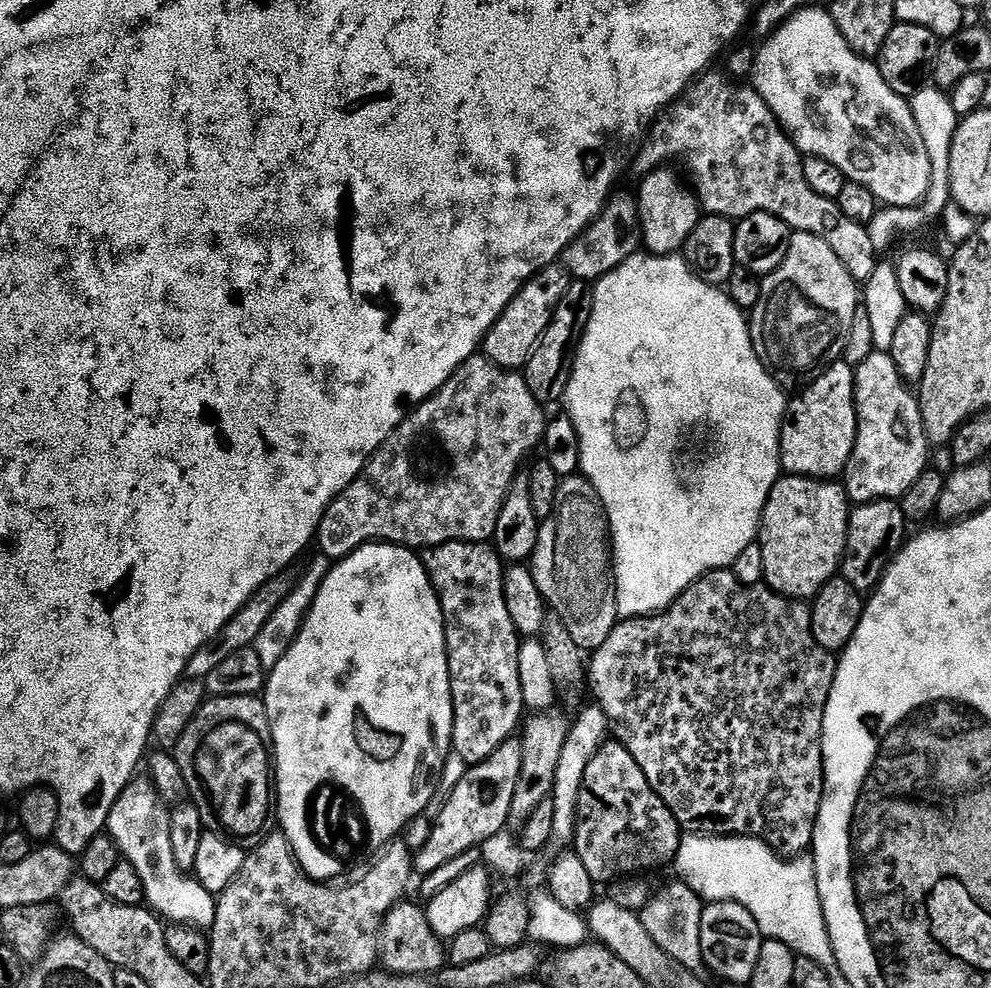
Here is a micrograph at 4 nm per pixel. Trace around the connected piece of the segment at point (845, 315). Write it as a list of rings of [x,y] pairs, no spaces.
[[[793,231],[792,241],[782,266],[778,266],[771,274],[763,277],[760,285],[762,298],[758,306],[750,312],[750,331],[754,350],[762,366],[766,366],[768,373],[775,378],[781,388],[803,390],[844,355],[858,303],[857,281],[852,279],[838,254],[834,254],[834,250],[826,246],[821,236]]]

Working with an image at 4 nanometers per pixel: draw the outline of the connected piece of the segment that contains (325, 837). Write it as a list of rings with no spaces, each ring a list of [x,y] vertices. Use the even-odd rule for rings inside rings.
[[[377,542],[374,544],[364,544],[358,550],[354,550],[344,560],[337,560],[328,569],[328,577],[322,582],[318,594],[312,599],[312,604],[308,608],[308,615],[300,632],[296,636],[295,642],[288,653],[278,662],[278,666],[272,668],[266,676],[266,687],[262,693],[264,705],[268,708],[268,721],[272,724],[272,742],[274,749],[274,812],[280,815],[280,824],[282,835],[288,839],[292,847],[292,853],[300,861],[300,867],[304,872],[311,876],[313,880],[321,882],[339,881],[339,876],[344,876],[351,870],[355,864],[360,864],[363,860],[371,861],[373,859],[372,851],[376,854],[383,853],[393,840],[401,835],[400,831],[411,822],[415,816],[420,816],[428,808],[428,803],[436,796],[436,787],[439,789],[442,784],[444,774],[444,761],[453,755],[452,747],[452,727],[454,726],[454,706],[452,705],[452,683],[450,682],[450,670],[448,669],[448,647],[446,646],[446,634],[444,633],[444,615],[438,594],[430,582],[428,572],[424,568],[423,559],[413,549],[405,546],[403,543],[386,544]]]

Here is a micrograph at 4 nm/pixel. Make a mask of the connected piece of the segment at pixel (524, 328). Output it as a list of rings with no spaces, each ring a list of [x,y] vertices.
[[[557,262],[546,266],[541,272],[535,272],[527,282],[514,294],[514,298],[502,310],[502,314],[494,322],[494,326],[484,336],[482,352],[489,356],[491,363],[505,370],[523,369],[524,363],[538,346],[542,334],[546,334],[546,326],[554,318],[554,310],[558,310],[558,302],[566,294],[570,277],[563,263]]]

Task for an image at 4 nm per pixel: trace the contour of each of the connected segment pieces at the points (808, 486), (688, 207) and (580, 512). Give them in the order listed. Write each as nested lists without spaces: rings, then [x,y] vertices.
[[[781,475],[768,495],[758,533],[767,587],[781,597],[801,602],[819,596],[822,586],[841,571],[849,511],[843,483]]]
[[[668,166],[653,168],[643,177],[638,195],[640,209],[640,234],[642,244],[653,256],[671,256],[683,249],[690,238],[694,226],[702,218],[699,199],[680,185],[680,180],[668,169]]]
[[[583,474],[561,479],[554,510],[550,518],[543,520],[540,525],[536,552],[531,558],[530,567],[534,582],[543,594],[547,607],[554,613],[555,619],[564,623],[566,630],[570,630],[570,638],[574,638],[577,649],[600,648],[602,642],[610,638],[618,623],[614,549],[610,543],[608,515],[604,513],[604,506],[600,503],[594,486]]]

